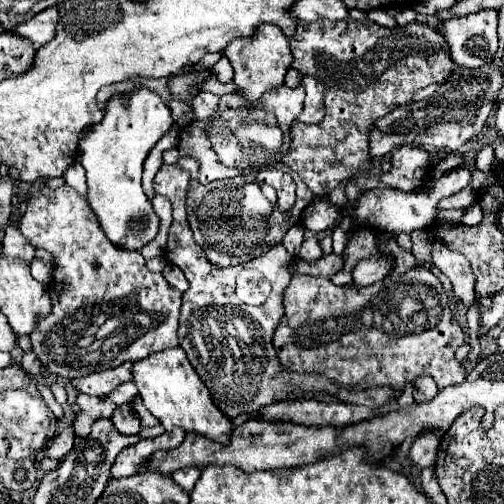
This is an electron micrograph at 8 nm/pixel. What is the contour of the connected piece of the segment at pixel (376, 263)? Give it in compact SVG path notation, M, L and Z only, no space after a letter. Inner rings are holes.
M365 259L365 261L357 263L357 267L353 271L353 285L367 287L367 285L381 281L391 271L391 265L393 263L385 261L385 259Z

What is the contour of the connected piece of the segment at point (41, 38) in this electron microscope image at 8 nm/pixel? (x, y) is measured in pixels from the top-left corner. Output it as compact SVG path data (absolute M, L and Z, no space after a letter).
M49 7L49 9L41 11L41 13L37 13L35 17L31 17L29 21L17 25L15 33L21 35L21 37L31 39L37 47L41 47L41 45L45 45L45 43L49 43L53 39L57 19L59 19L57 7Z

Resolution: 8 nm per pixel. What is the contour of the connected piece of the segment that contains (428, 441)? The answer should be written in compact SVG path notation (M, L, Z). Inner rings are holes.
M423 431L409 449L413 465L417 465L417 467L433 467L437 447L439 447L439 439L433 435L433 431Z

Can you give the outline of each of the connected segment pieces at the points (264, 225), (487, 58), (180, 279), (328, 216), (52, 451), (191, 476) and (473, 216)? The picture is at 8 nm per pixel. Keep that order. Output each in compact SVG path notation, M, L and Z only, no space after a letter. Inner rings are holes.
M183 157L177 163L183 171L191 175L189 191L187 191L187 215L189 225L195 235L195 241L203 247L207 259L217 267L229 267L243 263L245 259L253 259L269 251L277 243L281 243L283 235L289 231L291 225L297 223L293 213L279 213L275 205L267 201L261 193L257 181L233 185L227 179L213 181L209 185L197 183L197 161L191 157Z
M485 9L473 15L455 17L443 23L441 35L449 47L451 61L461 67L483 67L485 63L491 63L497 53L497 13L493 9Z
M167 265L167 267L163 269L163 277L167 279L167 283L169 283L171 287L179 289L181 293L187 291L187 287L189 287L189 283L185 281L185 275L183 275L175 265Z
M317 201L311 203L303 215L301 215L301 225L307 227L313 233L321 233L325 229L331 229L331 225L339 219L339 209L331 203L325 201Z
M67 427L63 431L59 431L53 441L49 443L49 447L45 449L45 457L51 457L51 459L63 459L71 449L73 449L73 439L75 439L75 431L73 427Z
M187 467L187 469L175 471L175 473L173 473L173 481L175 481L185 493L189 493L189 491L193 489L195 481L199 479L199 475L201 475L201 471L199 471L197 467Z
M475 203L475 205L471 205L471 207L465 211L465 215L463 215L461 223L463 223L463 225L467 225L467 227L471 227L471 225L479 223L481 219L483 219L483 211L481 211L481 207Z

